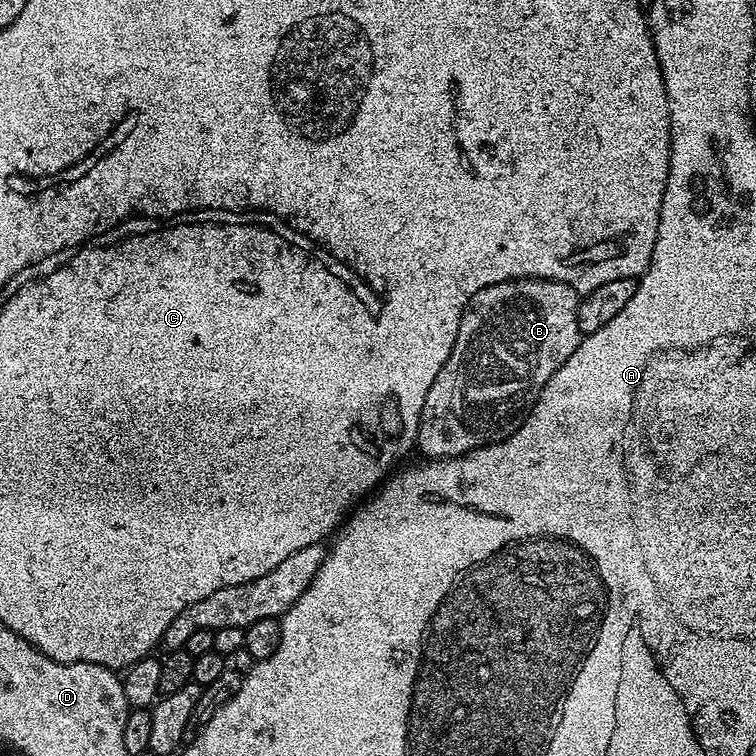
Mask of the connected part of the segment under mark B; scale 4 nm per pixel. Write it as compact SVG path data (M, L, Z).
M507 280L494 286L486 286L486 290L474 294L471 305L465 308L460 319L454 350L450 358L446 358L446 366L438 370L438 378L434 378L434 386L430 386L430 394L426 394L426 402L422 406L422 418L415 443L418 452L420 448L421 454L424 455L421 457L428 460L448 460L451 456L464 456L468 452L484 448L487 444L497 444L500 440L513 436L536 404L544 383L554 374L554 370L558 370L558 366L562 366L562 362L566 362L566 358L570 358L570 354L574 354L574 350L578 350L582 339L582 333L578 330L580 298L581 293L557 280Z

